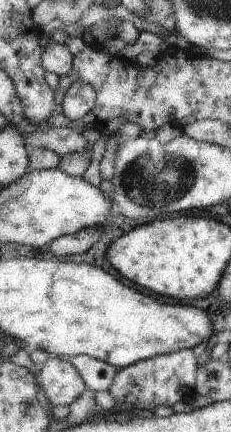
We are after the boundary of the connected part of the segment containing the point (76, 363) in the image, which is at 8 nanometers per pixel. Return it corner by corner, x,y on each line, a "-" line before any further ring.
48,354
48,358
51,357
68,361
70,365
73,365
78,370
78,373
81,374
81,378
85,381
85,387
91,389
93,392
106,391
108,385
112,383
112,377
114,377
116,371
118,371
117,367
84,354
68,357

